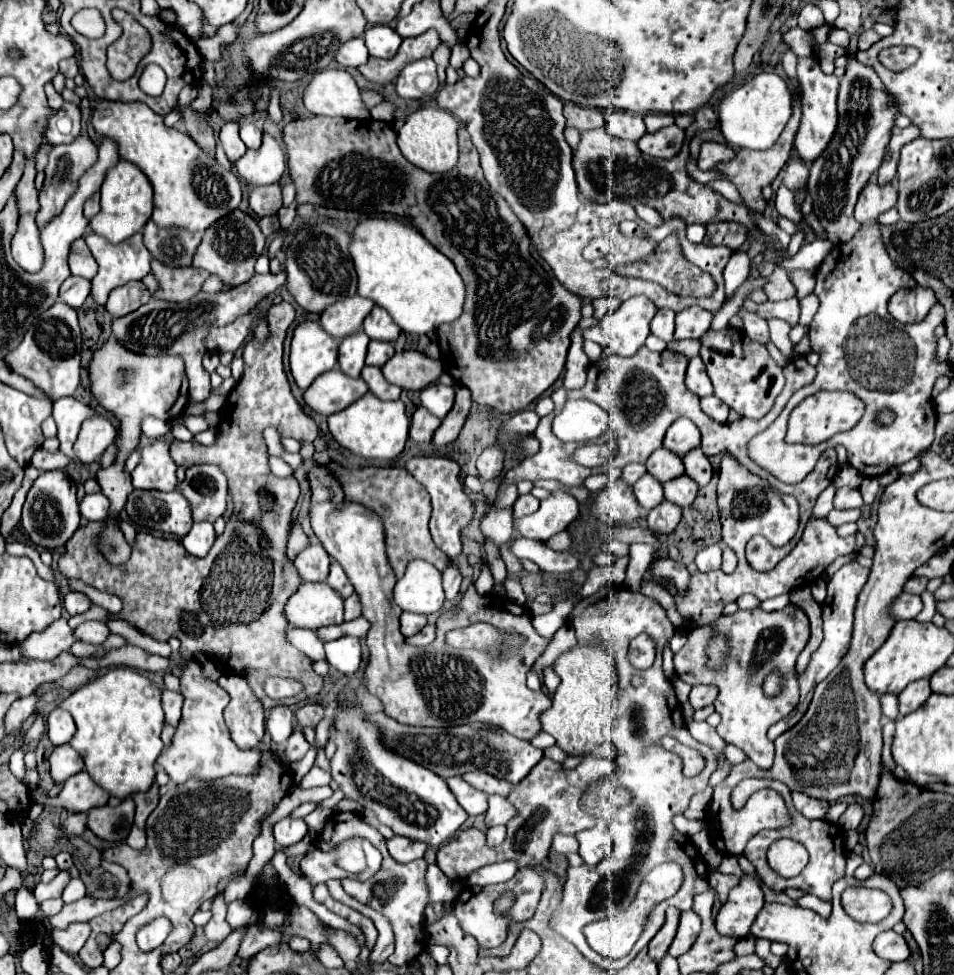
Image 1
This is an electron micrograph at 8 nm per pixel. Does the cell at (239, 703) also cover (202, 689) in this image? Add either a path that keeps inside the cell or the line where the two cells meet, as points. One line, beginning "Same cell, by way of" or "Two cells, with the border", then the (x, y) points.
Two cells, with the border (217, 682), (230, 696), (230, 702), (223, 712), (223, 718), (228, 726), (232, 741), (243, 750), (258, 748)

